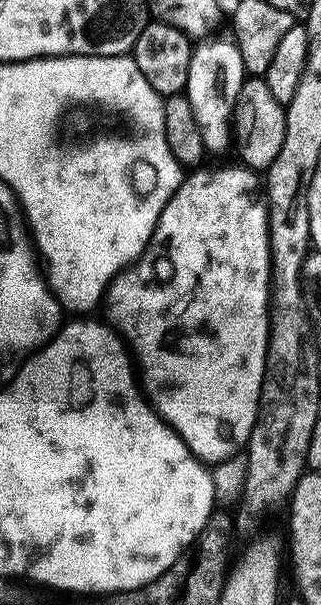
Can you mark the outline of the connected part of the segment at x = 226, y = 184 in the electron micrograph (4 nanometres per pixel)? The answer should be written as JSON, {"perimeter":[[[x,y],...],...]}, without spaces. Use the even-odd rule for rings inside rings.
{"perimeter":[[[241,164],[218,166],[215,170],[206,169],[195,169],[183,177],[178,191],[168,200],[142,257],[124,270],[111,285],[108,303],[110,302],[110,314],[114,317],[113,325],[124,335],[140,367],[140,385],[150,405],[182,437],[184,444],[197,458],[201,458],[206,464],[217,464],[245,447],[258,415],[258,401],[262,395],[262,377],[266,371],[266,346],[270,343],[272,317],[270,212],[266,198],[260,193],[260,178],[255,171]]]}

